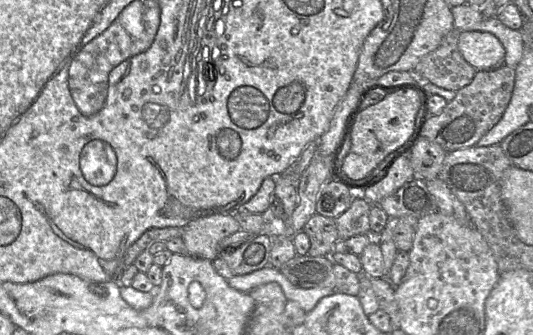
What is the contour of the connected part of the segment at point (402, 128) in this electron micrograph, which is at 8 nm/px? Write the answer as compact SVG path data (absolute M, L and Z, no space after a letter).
M410 89L398 91L350 118L347 127L350 148L343 160L341 171L357 182L364 182L378 173L388 158L395 156L407 146L422 104L423 98L420 93Z

